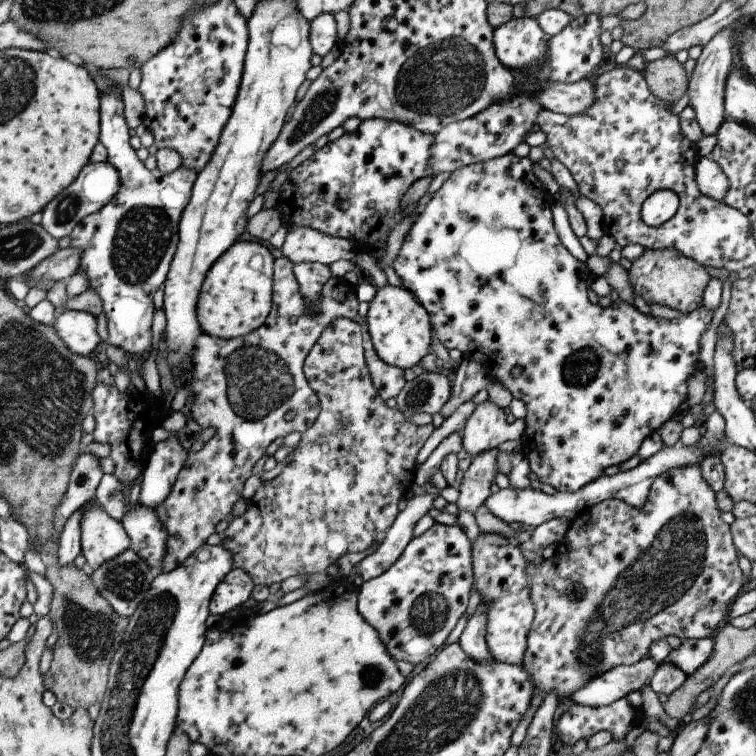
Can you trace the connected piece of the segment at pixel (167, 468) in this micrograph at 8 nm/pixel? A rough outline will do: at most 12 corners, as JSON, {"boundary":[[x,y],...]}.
{"boundary":[[176,434],[155,444],[138,498],[154,509],[168,498],[188,453]]}

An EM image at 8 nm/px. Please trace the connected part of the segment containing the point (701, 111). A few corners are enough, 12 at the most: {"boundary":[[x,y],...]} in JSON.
{"boundary":[[736,22],[716,34],[688,79],[689,105],[704,136],[726,120],[726,80]]}

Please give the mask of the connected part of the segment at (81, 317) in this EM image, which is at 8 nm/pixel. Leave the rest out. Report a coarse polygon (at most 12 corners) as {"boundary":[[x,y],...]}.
{"boundary":[[68,309],[53,326],[74,354],[101,342],[92,313]]}

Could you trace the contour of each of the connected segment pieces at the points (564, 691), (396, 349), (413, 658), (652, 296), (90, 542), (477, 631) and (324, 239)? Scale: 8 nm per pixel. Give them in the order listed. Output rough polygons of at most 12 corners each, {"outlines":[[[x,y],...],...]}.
{"outlines":[[[700,464],[528,562],[523,667],[564,706],[741,595]],[[378,288],[366,322],[378,358],[406,370],[431,350],[428,311]],[[435,522],[357,588],[396,661],[445,646],[468,608],[471,540]],[[645,249],[628,274],[648,305],[703,306],[711,278],[678,250]],[[98,501],[80,520],[86,569],[96,572],[132,546]],[[480,600],[459,638],[480,664],[494,662],[486,642],[488,606]],[[313,228],[287,230],[280,250],[294,264],[351,260],[349,240]]]}

